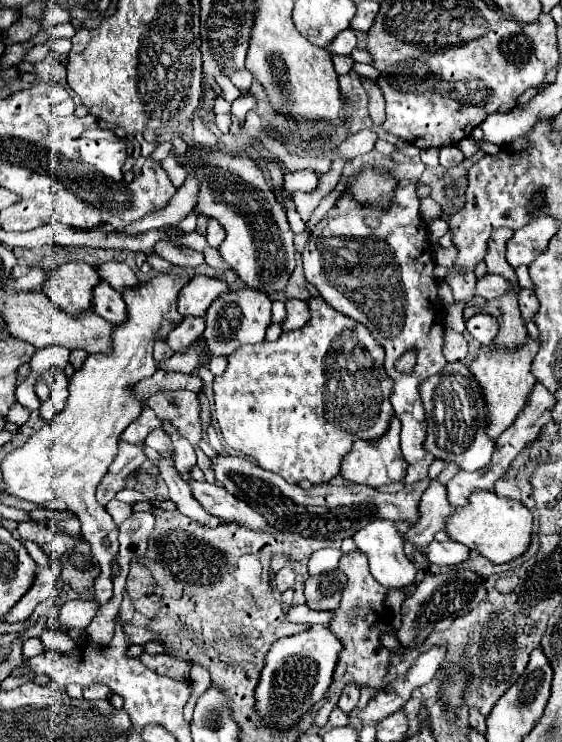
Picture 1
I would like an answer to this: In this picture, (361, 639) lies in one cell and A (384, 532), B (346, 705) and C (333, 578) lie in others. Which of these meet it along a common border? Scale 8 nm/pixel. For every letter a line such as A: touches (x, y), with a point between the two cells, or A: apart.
A: touches (370, 570)
B: touches (344, 688)
C: touches (343, 589)

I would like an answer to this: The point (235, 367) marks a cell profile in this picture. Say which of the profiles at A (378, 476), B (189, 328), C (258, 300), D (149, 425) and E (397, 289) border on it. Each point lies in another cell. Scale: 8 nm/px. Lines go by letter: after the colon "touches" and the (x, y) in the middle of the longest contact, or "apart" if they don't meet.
A: touches (364, 439)
B: apart
C: touches (245, 345)
D: apart
E: touches (374, 339)

